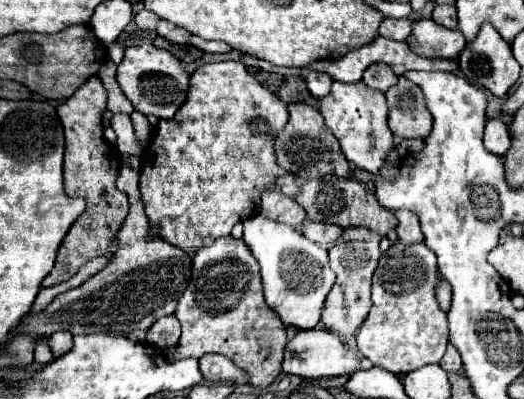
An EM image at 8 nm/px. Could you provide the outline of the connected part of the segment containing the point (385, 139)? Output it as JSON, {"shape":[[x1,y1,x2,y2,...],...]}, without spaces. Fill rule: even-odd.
{"shape":[[340,81,332,83,332,91,320,101,320,113,324,117,326,127,332,129,336,139,342,145,342,153,346,159,368,173,378,173,388,153,396,145,394,133,388,127,388,103,382,91,370,89,366,83,346,85]]}

